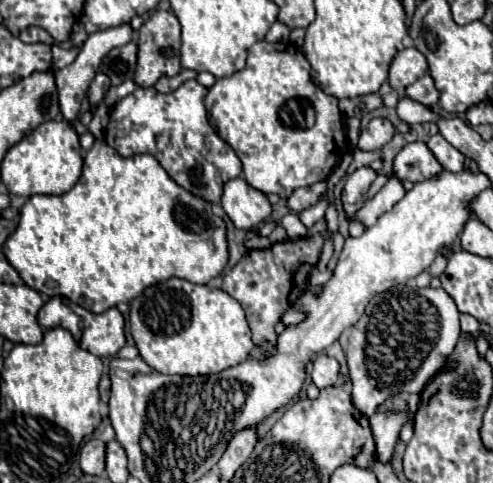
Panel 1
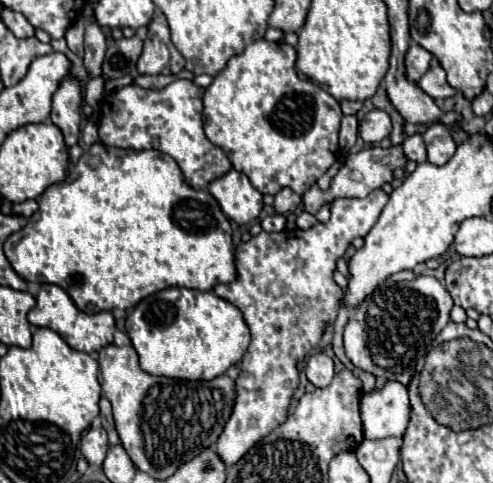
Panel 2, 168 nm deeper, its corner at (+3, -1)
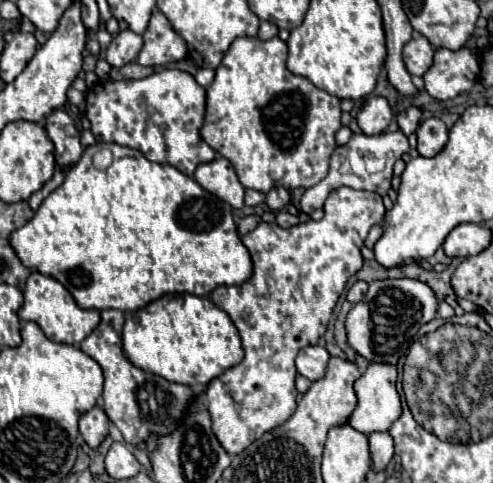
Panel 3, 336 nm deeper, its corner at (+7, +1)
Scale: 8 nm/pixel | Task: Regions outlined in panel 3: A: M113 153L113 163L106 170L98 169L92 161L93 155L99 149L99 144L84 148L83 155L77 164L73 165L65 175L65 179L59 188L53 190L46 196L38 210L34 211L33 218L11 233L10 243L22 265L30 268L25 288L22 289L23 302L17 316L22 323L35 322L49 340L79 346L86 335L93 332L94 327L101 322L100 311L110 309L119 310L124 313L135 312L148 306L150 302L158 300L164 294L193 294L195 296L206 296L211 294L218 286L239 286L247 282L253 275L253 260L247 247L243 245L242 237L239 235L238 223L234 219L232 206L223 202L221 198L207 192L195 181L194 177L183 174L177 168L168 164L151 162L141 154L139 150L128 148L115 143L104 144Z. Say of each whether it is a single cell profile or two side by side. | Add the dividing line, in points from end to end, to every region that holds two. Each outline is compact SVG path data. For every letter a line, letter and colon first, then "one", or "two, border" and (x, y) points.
A: two, border (31, 270), (33, 268), (54, 277), (81, 307), (97, 309), (99, 311)

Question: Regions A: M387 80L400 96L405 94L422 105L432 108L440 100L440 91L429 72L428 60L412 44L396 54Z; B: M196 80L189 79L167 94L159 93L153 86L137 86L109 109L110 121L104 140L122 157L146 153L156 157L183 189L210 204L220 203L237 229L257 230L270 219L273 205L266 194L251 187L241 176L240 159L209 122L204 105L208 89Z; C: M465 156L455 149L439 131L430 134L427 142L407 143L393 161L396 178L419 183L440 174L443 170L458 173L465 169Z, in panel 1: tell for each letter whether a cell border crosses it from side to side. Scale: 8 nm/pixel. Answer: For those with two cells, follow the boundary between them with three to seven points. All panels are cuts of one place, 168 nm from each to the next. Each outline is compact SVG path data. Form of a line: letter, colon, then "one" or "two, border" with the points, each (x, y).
A: two, border (428, 72), (410, 83), (404, 89), (405, 93)
B: two, border (241, 176), (231, 178), (222, 187), (219, 202)
C: two, border (427, 142), (429, 150), (443, 169)

